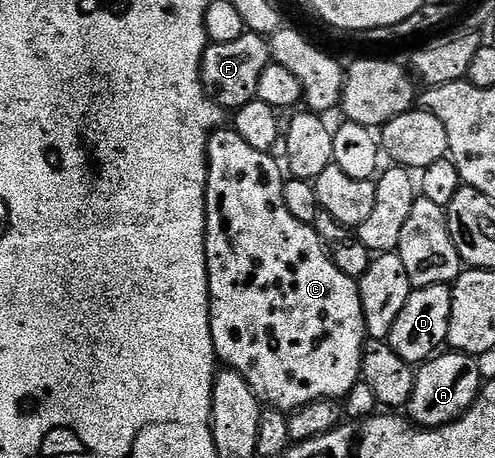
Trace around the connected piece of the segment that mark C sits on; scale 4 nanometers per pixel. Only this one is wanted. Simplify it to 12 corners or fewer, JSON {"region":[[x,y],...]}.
{"region":[[208,140],[216,356],[265,406],[362,380],[357,278],[281,162]]}

